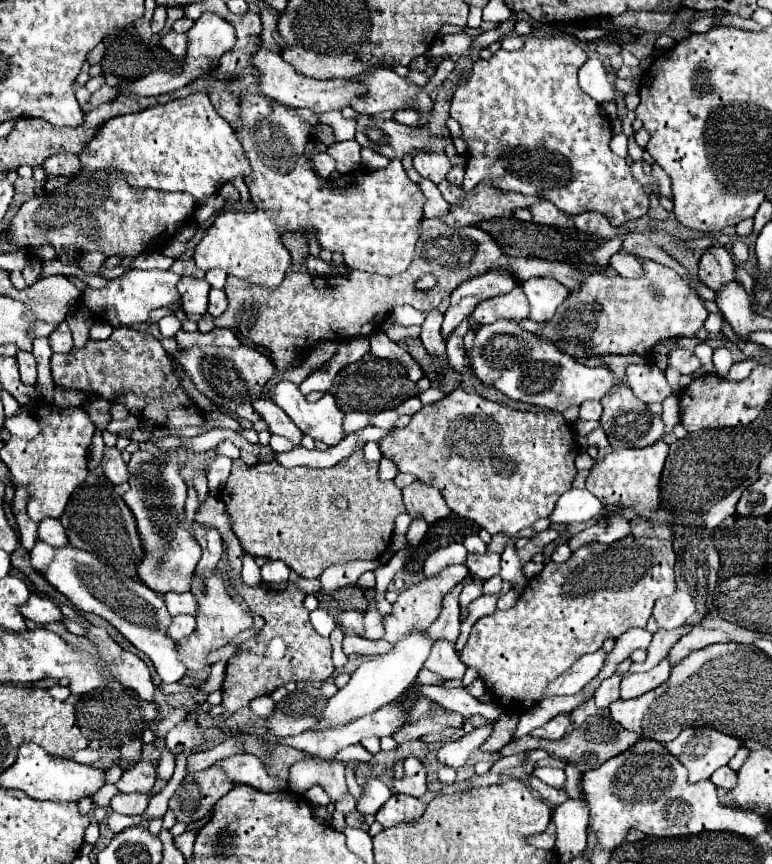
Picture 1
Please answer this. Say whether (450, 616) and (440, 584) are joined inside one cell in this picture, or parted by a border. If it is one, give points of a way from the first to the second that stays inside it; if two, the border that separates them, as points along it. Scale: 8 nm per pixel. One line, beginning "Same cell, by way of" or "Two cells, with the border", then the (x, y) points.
Two cells, with the border (425, 631), (438, 618), (441, 612), (442, 600), (446, 594), (450, 593)

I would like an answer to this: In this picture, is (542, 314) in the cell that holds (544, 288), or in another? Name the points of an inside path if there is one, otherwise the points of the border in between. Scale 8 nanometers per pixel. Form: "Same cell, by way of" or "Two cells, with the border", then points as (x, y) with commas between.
Same cell, by way of (543, 301)

